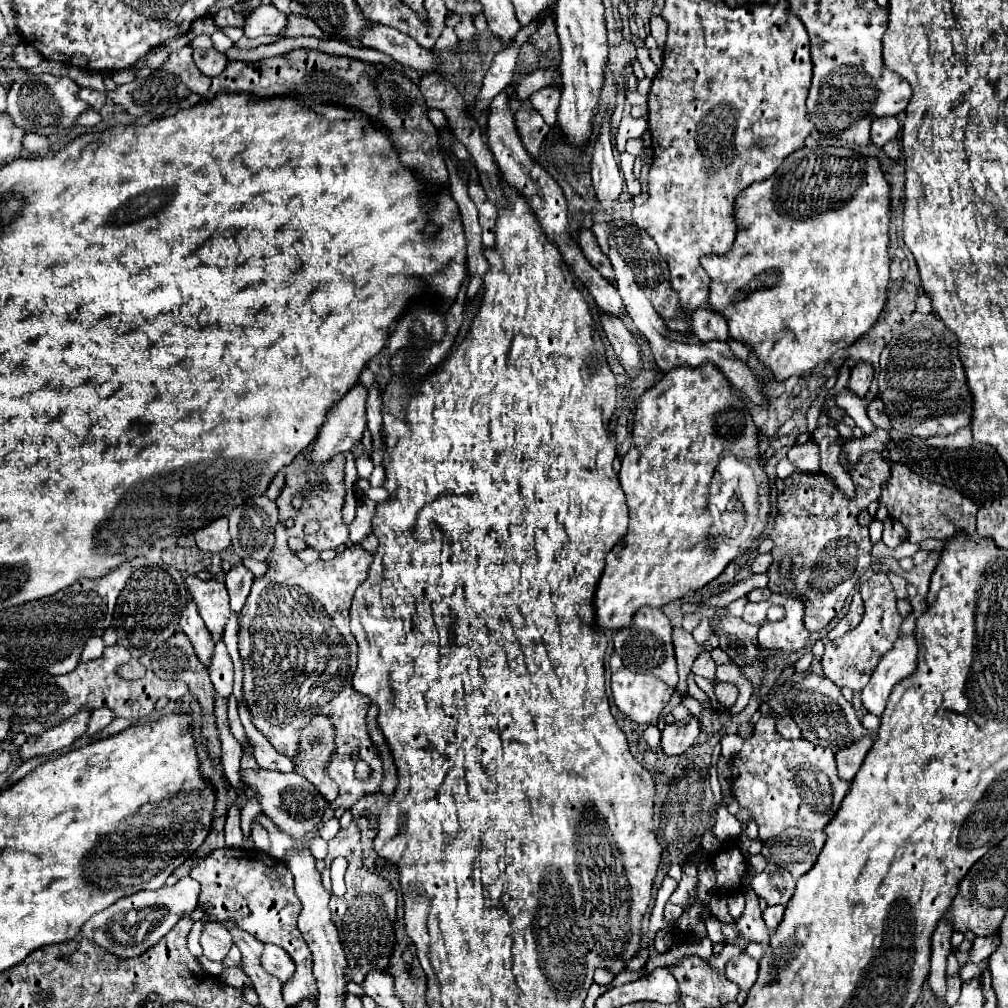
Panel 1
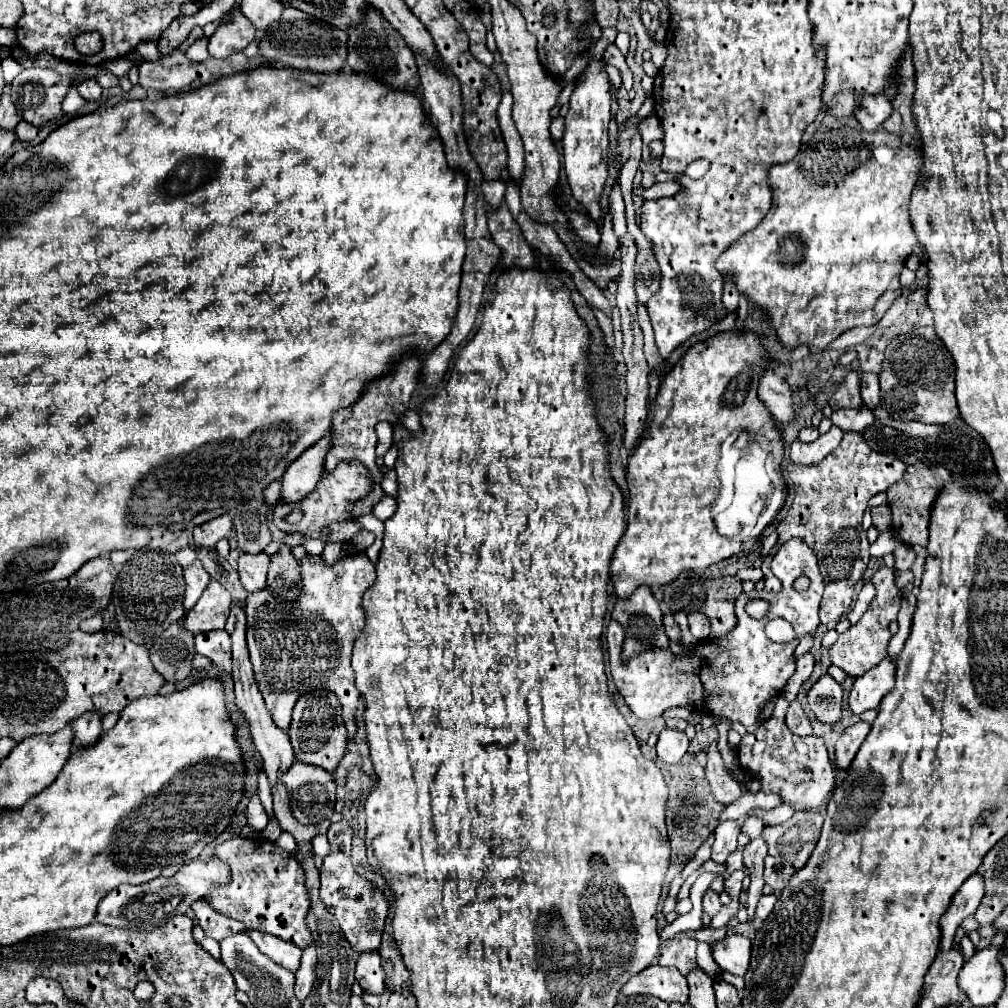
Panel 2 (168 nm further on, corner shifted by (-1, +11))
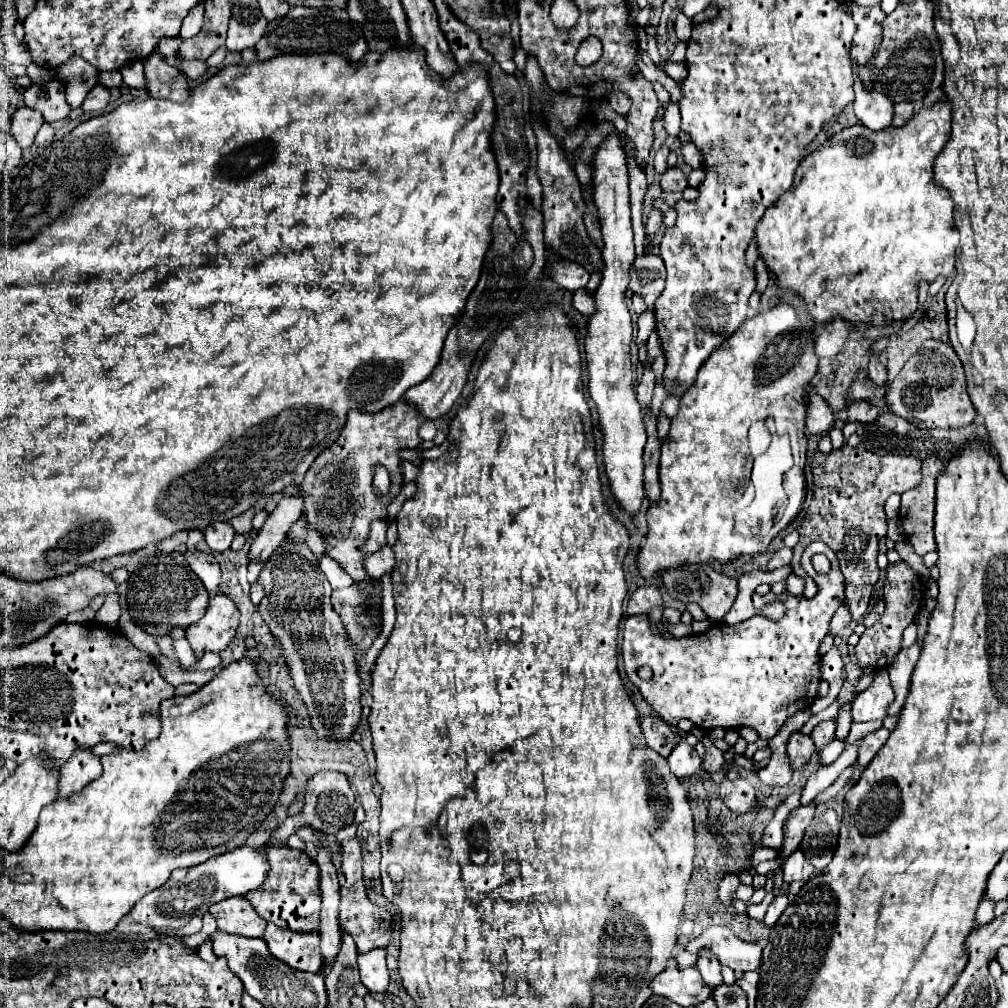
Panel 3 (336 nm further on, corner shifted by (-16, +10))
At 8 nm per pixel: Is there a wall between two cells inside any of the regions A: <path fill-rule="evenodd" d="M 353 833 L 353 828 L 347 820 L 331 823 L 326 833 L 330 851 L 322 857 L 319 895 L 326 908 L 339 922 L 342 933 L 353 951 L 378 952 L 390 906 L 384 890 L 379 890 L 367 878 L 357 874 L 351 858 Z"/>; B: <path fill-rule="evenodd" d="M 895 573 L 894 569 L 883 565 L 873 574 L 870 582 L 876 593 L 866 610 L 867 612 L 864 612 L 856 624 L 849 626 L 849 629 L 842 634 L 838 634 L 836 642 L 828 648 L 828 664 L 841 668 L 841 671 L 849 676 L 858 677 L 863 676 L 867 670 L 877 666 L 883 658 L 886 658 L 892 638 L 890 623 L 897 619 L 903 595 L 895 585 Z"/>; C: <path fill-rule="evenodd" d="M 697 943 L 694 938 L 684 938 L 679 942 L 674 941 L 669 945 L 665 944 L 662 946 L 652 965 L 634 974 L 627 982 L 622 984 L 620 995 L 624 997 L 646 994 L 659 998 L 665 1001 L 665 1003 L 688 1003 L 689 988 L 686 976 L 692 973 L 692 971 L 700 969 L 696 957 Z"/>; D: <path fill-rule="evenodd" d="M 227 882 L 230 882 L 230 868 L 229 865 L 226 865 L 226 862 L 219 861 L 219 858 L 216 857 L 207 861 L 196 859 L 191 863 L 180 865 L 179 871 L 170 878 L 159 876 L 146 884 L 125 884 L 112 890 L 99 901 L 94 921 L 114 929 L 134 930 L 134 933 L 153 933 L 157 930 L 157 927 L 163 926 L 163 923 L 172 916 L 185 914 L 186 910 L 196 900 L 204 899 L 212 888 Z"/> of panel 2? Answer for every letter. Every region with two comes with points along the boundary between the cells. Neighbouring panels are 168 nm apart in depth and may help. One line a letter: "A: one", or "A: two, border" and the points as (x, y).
A: one
B: one
C: two, border (655, 962), (664, 966), (674, 966), (685, 977)
D: one

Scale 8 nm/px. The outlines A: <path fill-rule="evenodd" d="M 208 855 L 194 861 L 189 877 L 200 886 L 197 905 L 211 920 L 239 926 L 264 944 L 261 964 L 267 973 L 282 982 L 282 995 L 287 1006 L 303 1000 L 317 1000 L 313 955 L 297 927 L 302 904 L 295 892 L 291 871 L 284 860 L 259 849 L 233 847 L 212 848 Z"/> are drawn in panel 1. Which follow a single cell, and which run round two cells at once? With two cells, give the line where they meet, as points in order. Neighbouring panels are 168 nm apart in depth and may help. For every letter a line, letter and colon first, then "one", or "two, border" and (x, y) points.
A: two, border (264, 944), (278, 944), (285, 950), (294, 964), (295, 968), (292, 975), (283, 983)

